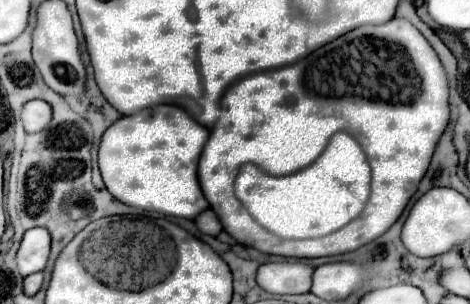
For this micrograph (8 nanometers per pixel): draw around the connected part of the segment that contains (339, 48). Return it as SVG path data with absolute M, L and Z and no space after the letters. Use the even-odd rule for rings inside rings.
M393 18L381 26L355 28L297 64L273 70L273 78L277 78L293 98L325 102L329 110L337 110L337 114L345 118L345 132L357 138L371 162L371 198L357 220L329 236L313 238L313 242L281 240L269 234L247 216L245 208L233 194L237 170L229 170L225 158L229 158L229 150L233 150L233 138L237 138L237 134L233 134L233 114L237 114L237 110L225 106L225 110L219 110L219 118L211 128L211 136L201 152L197 168L203 196L221 220L225 232L243 246L285 258L337 256L353 252L385 234L417 192L417 186L429 168L435 144L449 122L449 86L443 64L431 44L409 20Z

